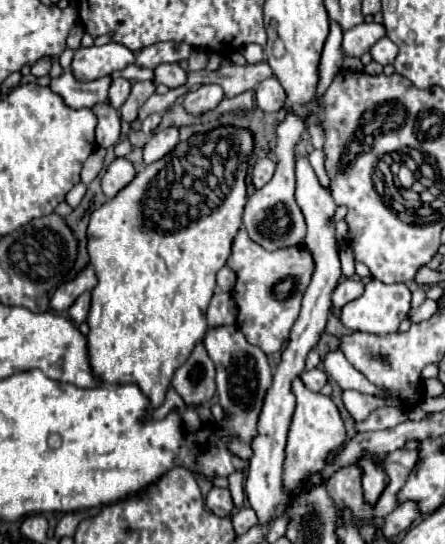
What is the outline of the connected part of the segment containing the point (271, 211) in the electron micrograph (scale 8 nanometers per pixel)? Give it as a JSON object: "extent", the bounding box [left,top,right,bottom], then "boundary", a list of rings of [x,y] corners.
{"extent":[243,108,307,250],"boundary":[[[287,108],[285,118],[277,126],[277,168],[273,178],[257,190],[253,196],[249,196],[245,212],[243,212],[243,226],[247,234],[265,250],[277,250],[287,246],[297,246],[305,238],[305,218],[301,214],[301,208],[295,202],[295,146],[301,140],[301,134],[305,132],[307,124],[301,116],[297,116],[291,108]]]}

